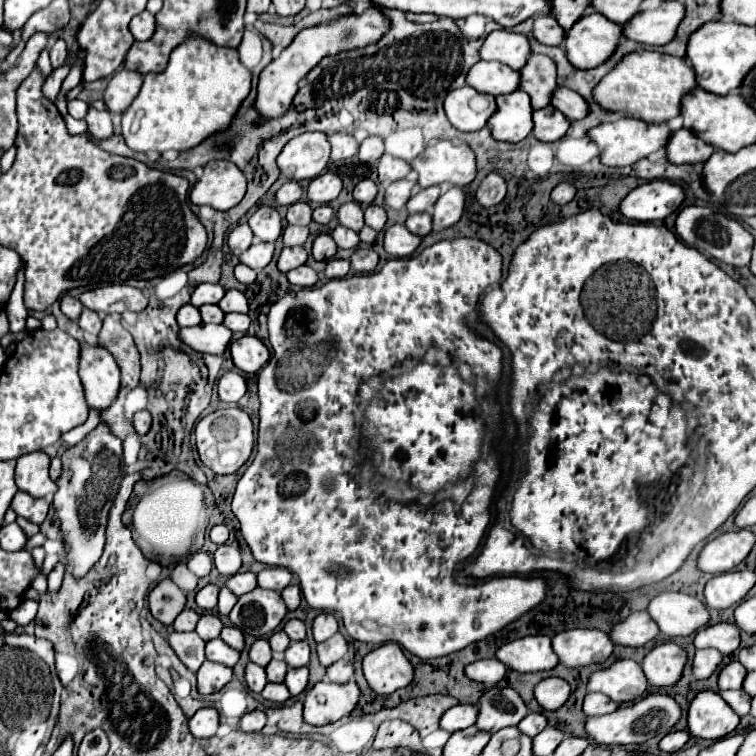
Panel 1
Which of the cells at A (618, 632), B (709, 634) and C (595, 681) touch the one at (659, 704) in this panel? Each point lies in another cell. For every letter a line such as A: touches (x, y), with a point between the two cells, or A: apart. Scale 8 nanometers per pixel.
A: apart
B: apart
C: touches (632, 701)

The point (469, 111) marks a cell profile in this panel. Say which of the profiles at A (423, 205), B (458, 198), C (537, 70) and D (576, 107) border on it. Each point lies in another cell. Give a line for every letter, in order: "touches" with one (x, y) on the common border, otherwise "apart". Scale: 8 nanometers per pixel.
A: apart
B: apart
C: apart
D: apart

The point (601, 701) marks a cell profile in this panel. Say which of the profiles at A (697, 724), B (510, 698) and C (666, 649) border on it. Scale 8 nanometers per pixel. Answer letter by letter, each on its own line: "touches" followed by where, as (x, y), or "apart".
A: apart
B: apart
C: apart

